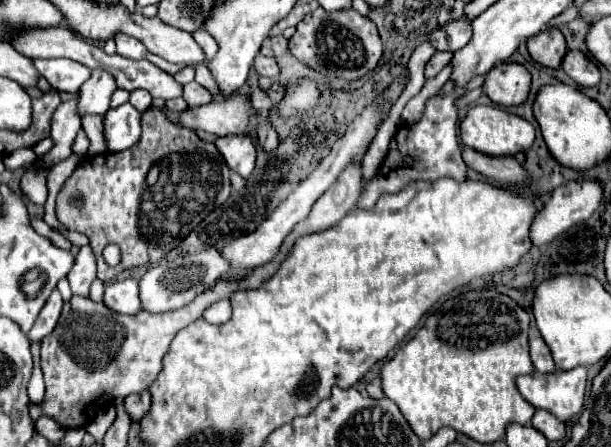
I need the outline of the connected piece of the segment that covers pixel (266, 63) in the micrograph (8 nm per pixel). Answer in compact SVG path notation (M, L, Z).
M257 55L255 57L255 63L253 63L253 69L259 73L259 75L265 75L265 77L275 77L279 73L279 67L275 63L273 57L265 57L265 55Z

